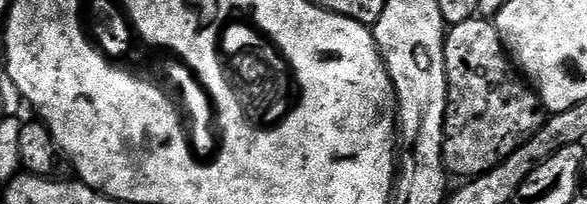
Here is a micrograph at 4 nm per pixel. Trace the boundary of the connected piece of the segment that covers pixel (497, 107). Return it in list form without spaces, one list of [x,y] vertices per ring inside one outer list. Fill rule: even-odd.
[[[473,18],[451,25],[444,37],[444,57],[448,79],[444,166],[453,177],[475,178],[526,143],[544,125],[546,109],[518,75],[491,19]]]

